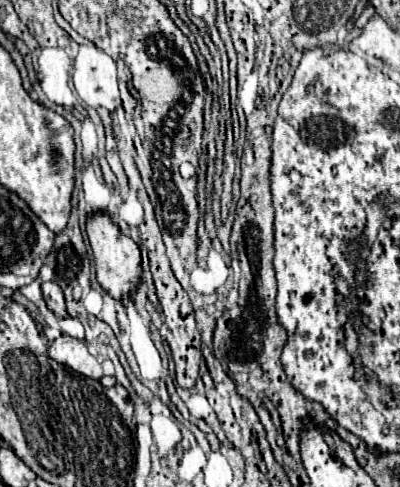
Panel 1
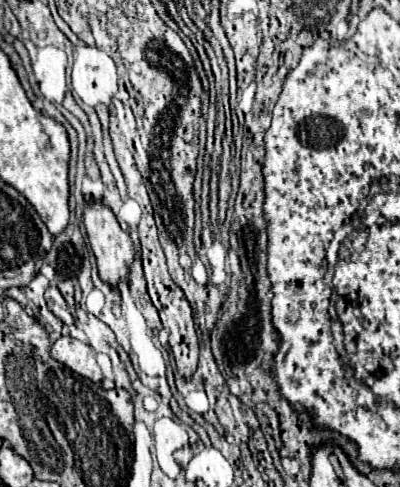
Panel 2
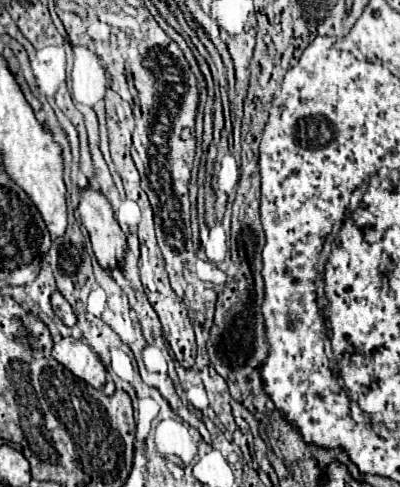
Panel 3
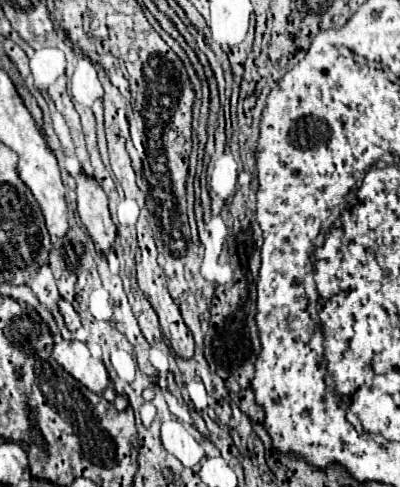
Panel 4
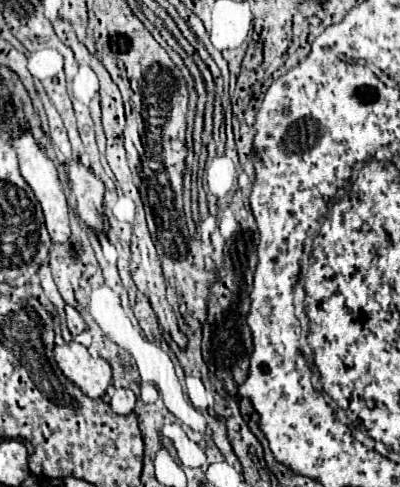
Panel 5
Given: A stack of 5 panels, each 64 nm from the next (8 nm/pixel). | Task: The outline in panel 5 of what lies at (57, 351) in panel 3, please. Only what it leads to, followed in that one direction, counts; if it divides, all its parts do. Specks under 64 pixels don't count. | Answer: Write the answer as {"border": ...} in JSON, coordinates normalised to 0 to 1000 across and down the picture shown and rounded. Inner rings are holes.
{"border":[[[195,702],[135,710],[135,739],[170,780],[180,780],[225,817],[250,817],[280,789],[275,747],[255,735],[230,735],[220,715]]]}

